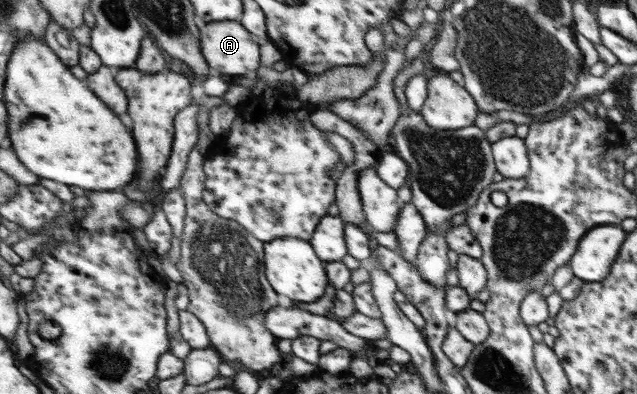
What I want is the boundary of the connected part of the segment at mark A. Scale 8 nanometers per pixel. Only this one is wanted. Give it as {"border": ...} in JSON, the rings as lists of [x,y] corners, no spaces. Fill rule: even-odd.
{"border":[[[240,20],[212,22],[202,26],[202,50],[212,68],[228,79],[233,76],[253,75],[260,68],[260,43]]]}

